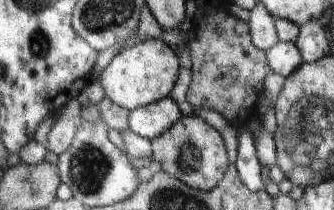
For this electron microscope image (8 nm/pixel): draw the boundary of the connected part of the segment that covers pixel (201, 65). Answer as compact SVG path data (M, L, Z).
M229 16L207 18L199 22L197 36L188 40L187 46L191 53L191 84L185 92L187 101L193 110L210 108L219 113L230 123L239 118L239 106L255 106L257 94L263 90L265 78L271 74L268 56L257 49L249 38L249 28L243 20Z

